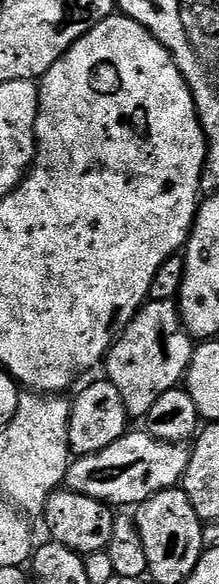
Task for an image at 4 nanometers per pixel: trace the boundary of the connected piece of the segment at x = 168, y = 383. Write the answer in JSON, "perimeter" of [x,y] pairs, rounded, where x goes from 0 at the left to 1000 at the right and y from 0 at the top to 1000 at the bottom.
{"perimeter":[[[680,514],[635,529],[598,553],[516,584],[484,613],[484,651],[539,663],[539,676],[557,676],[589,716],[671,716],[685,697],[703,697],[758,670],[808,664],[845,651],[881,596],[881,579],[845,568],[799,514]]]}

